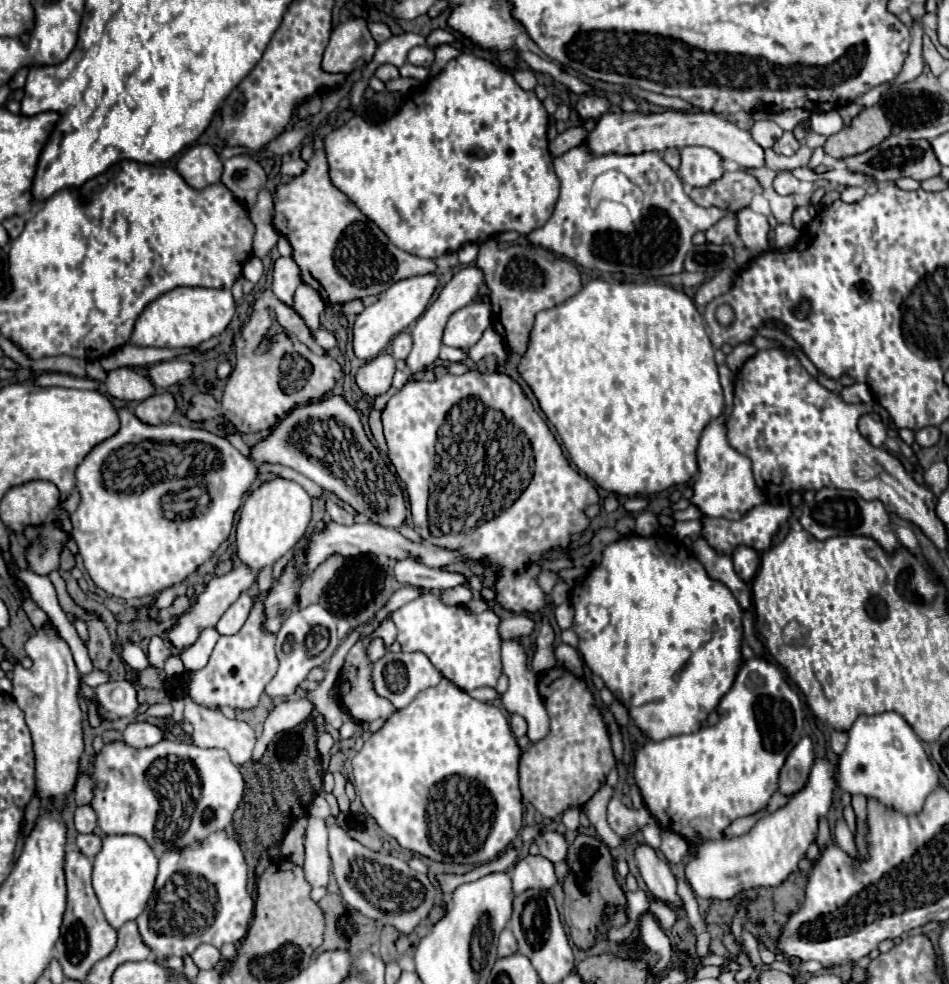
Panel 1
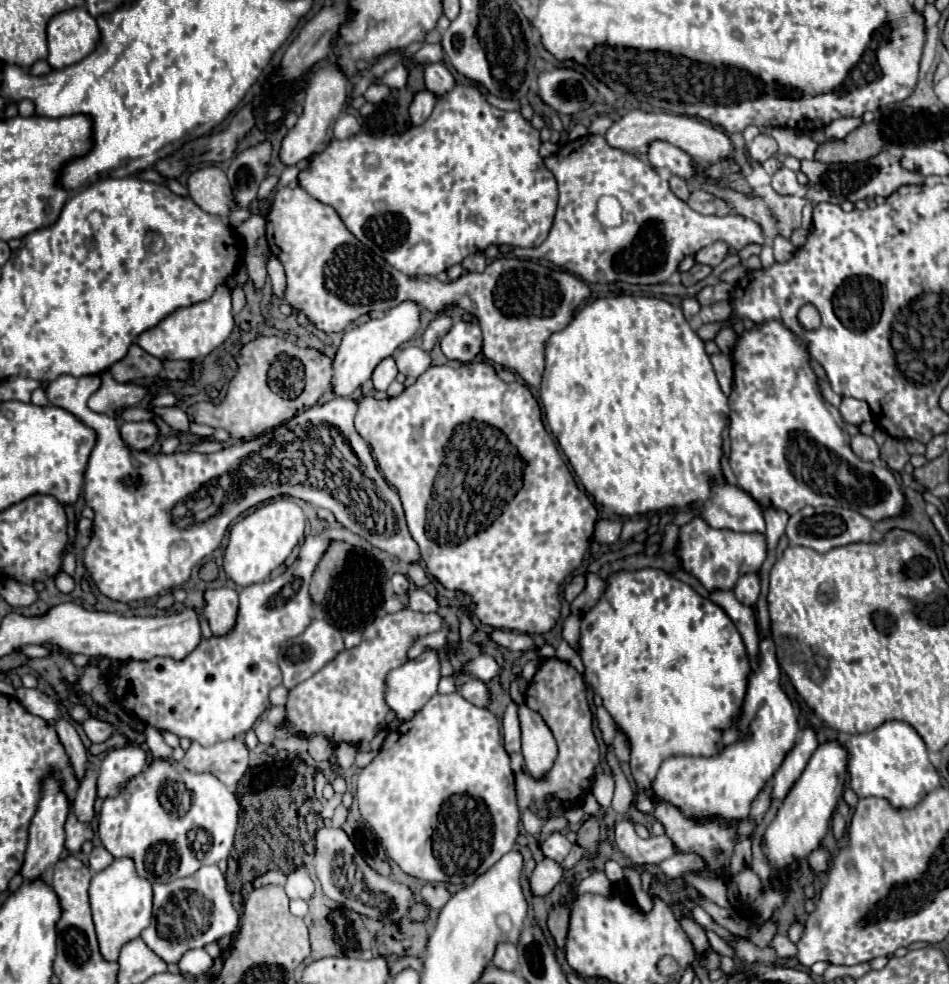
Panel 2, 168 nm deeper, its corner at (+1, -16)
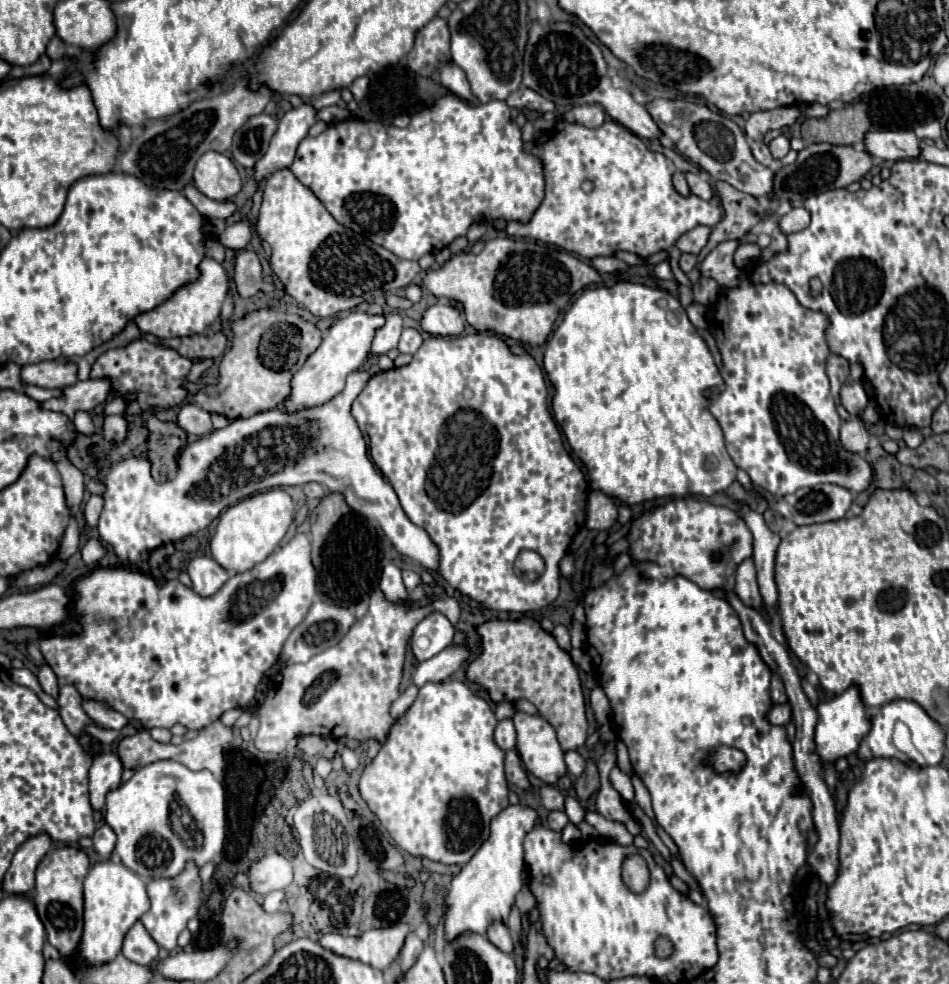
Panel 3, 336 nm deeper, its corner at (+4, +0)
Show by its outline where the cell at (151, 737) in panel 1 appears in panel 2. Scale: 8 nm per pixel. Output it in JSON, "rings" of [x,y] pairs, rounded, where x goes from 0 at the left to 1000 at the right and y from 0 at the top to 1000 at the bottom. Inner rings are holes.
{"rings":[[[131,758],[124,762],[116,762],[105,778],[101,809],[114,811],[124,809],[126,801],[139,793],[139,789],[145,789],[154,780],[154,764],[148,758]]]}

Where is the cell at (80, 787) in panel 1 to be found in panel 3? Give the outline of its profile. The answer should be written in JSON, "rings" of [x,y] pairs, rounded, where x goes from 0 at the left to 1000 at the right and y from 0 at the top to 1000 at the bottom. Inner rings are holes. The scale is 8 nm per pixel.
{"rings":[[[45,677],[45,679],[41,681],[39,691],[41,691],[41,695],[43,695],[43,699],[45,699],[45,703],[47,703],[47,705],[54,705],[56,709],[60,709],[60,707],[62,707],[60,687],[56,685],[56,681],[54,681],[52,677]]]}

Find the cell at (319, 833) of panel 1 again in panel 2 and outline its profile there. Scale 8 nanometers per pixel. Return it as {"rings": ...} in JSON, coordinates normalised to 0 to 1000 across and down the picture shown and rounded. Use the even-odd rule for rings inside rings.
{"rings":[[[316,882],[316,884],[310,884],[308,888],[303,888],[299,904],[301,904],[303,913],[320,913],[320,915],[329,913],[331,896],[329,896],[325,884]]]}

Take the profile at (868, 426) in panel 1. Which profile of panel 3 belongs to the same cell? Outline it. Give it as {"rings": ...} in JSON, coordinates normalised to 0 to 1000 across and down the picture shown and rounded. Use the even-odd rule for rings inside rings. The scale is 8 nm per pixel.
{"rings":[[[895,427],[886,431],[886,449],[895,459],[903,459],[911,463],[916,453],[916,439],[911,437],[907,427]]]}

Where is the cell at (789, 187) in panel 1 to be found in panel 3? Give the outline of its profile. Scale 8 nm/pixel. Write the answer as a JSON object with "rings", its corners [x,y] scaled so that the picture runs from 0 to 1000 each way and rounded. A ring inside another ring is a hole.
{"rings":[[[829,138],[817,140],[817,142],[812,142],[810,150],[812,150],[815,161],[821,161],[821,163],[823,163],[823,161],[827,161],[829,154],[831,154],[831,140],[829,140]]]}

